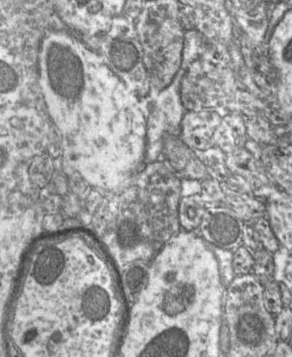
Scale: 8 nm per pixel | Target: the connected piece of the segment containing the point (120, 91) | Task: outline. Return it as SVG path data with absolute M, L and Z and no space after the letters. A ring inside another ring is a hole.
M48 31L42 39L38 57L38 82L46 103L46 112L61 134L61 171L67 177L79 174L91 187L105 193L120 192L129 186L133 175L144 165L146 149L146 117L139 108L140 97L130 91L104 63L97 51L88 48L79 37L65 31Z

